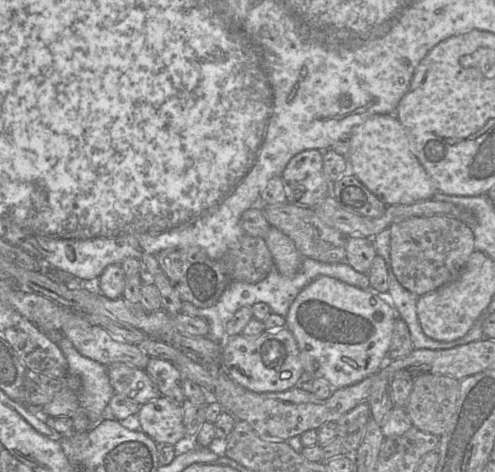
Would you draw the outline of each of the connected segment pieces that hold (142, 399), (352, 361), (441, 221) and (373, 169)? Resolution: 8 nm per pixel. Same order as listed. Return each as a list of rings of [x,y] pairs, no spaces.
[[[117,362],[107,366],[110,384],[116,394],[123,394],[139,405],[162,396],[145,370]]]
[[[319,276],[305,286],[289,307],[286,328],[293,334],[304,371],[325,378],[335,389],[356,384],[376,373],[388,359],[396,317],[389,299],[369,289],[361,289],[329,276]]]
[[[409,217],[395,222],[390,230],[391,268],[398,282],[417,296],[455,280],[475,251],[471,227],[452,217]]]
[[[375,114],[352,129],[347,156],[349,171],[386,206],[408,205],[432,199],[438,192],[418,158],[398,118],[394,114]]]

